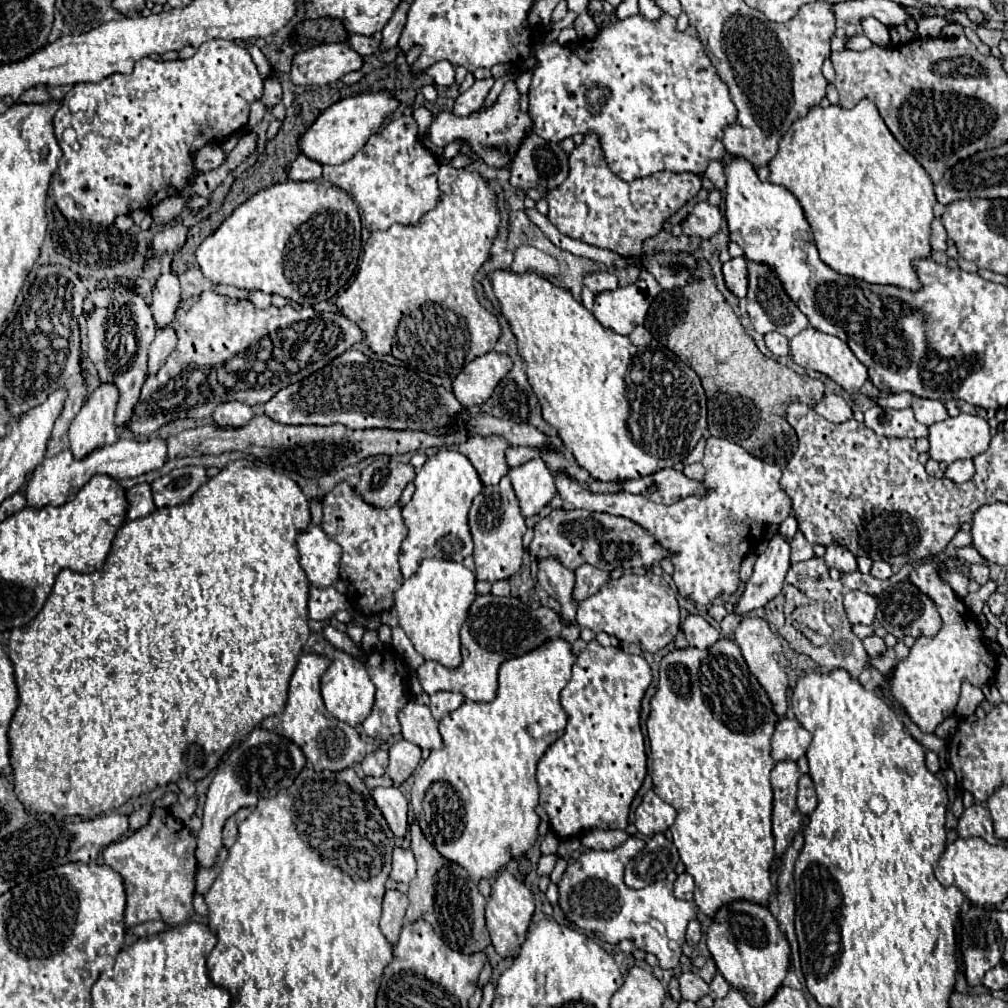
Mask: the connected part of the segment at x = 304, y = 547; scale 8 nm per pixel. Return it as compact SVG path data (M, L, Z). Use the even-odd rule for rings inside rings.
M309 525L297 535L299 563L307 573L307 579L315 587L329 587L339 579L341 547L331 541L321 525Z

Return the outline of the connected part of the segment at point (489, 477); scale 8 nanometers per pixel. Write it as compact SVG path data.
M469 437L459 443L459 451L471 461L477 469L477 475L485 487L497 485L503 475L507 475L509 467L505 463L505 449L509 443L503 437Z

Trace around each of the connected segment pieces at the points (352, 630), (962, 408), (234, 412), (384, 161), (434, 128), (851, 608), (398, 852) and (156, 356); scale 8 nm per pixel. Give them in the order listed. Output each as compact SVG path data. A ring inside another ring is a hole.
M331 617L329 619L329 625L331 627L335 627L335 629L339 629L339 631L343 631L345 635L349 635L351 637L351 641L357 645L357 643L361 643L361 637L363 637L363 633L365 633L365 629L363 627L349 627L349 625L345 625L345 623L341 623L341 621L337 621L335 617Z
M951 399L951 401L947 401L947 403L945 403L945 407L947 407L947 413L949 413L951 417L955 417L955 415L959 415L959 413L971 413L971 415L987 417L987 419L995 417L995 411L993 411L993 409L975 407L975 405L969 405L967 401L959 401L959 399Z
M229 401L229 403L221 403L217 405L217 409L213 411L213 421L217 425L229 425L229 427L243 427L247 425L255 415L255 409L245 405L245 403L237 403L237 401Z
M411 115L389 121L381 133L371 139L345 163L323 165L323 179L347 191L361 209L365 227L369 231L387 229L393 223L415 225L423 213L439 203L437 187L439 161L419 141L419 129Z
M507 81L503 85L503 91L497 99L497 103L485 111L477 111L469 117L457 117L451 111L443 111L433 119L433 125L429 129L429 139L433 141L435 147L445 147L447 143L455 139L463 139L469 147L471 153L485 161L489 167L509 167L511 159L515 157L517 147L521 145L525 131L531 129L533 121L529 113L519 111L519 91L515 81Z
M851 591L851 593L845 595L843 605L845 605L847 619L851 623L861 623L861 625L871 625L873 623L875 609L877 609L877 603L875 603L873 595L867 595L863 591Z
M395 847L393 851L393 869L389 875L393 881L409 883L415 877L415 857L409 849Z
M171 325L161 327L149 347L149 373L155 373L169 357L169 353L175 349L177 345L177 335L175 329Z

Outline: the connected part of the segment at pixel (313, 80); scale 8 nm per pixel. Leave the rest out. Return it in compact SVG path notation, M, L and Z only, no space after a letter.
M321 43L293 55L289 79L293 85L327 85L361 69L363 57L345 43Z

